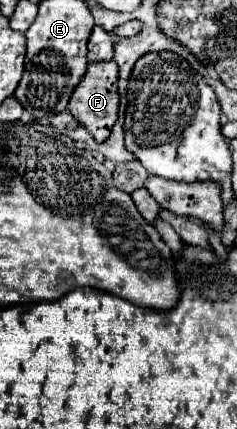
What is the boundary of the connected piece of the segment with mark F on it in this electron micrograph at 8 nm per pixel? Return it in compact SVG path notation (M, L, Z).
M114 61L106 63L90 63L86 75L82 77L82 83L74 89L68 111L78 119L78 123L92 133L96 143L102 143L108 139L116 119L118 119L118 105L120 105L120 95L118 95L118 65Z

